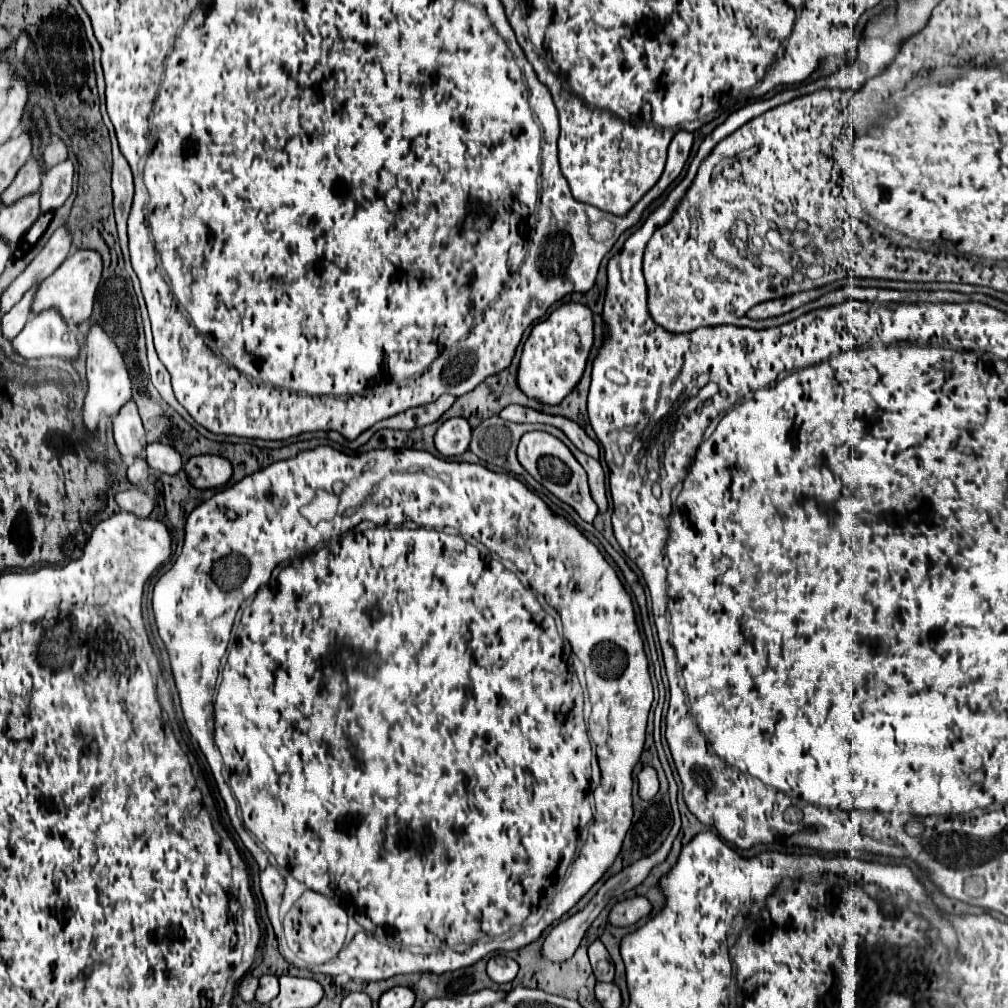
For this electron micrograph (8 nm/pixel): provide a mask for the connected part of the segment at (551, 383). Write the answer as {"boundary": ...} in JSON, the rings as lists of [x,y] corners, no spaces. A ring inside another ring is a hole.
{"boundary":[[[579,302],[561,304],[543,322],[535,324],[529,338],[525,340],[519,368],[517,368],[517,388],[527,398],[533,398],[533,400],[537,400],[541,404],[549,404],[549,406],[559,404],[567,394],[573,392],[573,388],[581,388],[581,392],[585,392],[585,396],[588,396],[593,361],[604,339],[605,328],[602,328],[602,325],[601,332],[597,332],[597,324],[594,324],[593,341],[591,308],[585,304],[579,304]],[[587,370],[589,370],[589,378],[583,380]],[[561,372],[565,372],[565,378],[559,376]]]}

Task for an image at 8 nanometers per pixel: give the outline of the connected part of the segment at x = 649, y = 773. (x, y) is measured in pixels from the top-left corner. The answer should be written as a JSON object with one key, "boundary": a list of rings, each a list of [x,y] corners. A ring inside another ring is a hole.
{"boundary":[[[645,766],[639,772],[637,780],[639,780],[639,798],[641,800],[651,800],[657,794],[657,790],[659,790],[659,782],[657,782],[655,770],[651,766]]]}

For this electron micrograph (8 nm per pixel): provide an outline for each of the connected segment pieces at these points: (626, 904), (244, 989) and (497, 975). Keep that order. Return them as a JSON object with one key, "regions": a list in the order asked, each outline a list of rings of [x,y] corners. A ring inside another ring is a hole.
{"regions":[[[[635,896],[635,898],[627,898],[623,902],[617,902],[609,914],[609,920],[613,926],[631,926],[637,920],[641,920],[643,916],[647,916],[651,912],[653,904],[643,898],[643,896]]],[[[245,974],[243,980],[241,980],[239,986],[237,986],[239,998],[241,998],[243,1002],[251,1002],[251,1000],[253,1000],[253,994],[255,994],[255,990],[257,990],[257,986],[259,986],[259,980],[257,980],[253,974]]],[[[493,956],[487,962],[487,974],[493,982],[511,982],[517,976],[517,962],[509,956]]]]}

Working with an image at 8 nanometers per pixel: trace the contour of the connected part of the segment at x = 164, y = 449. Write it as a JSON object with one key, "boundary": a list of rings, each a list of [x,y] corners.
{"boundary":[[[153,442],[153,444],[147,444],[145,452],[147,452],[147,464],[153,470],[159,470],[163,474],[177,474],[183,468],[181,456],[171,446]]]}

